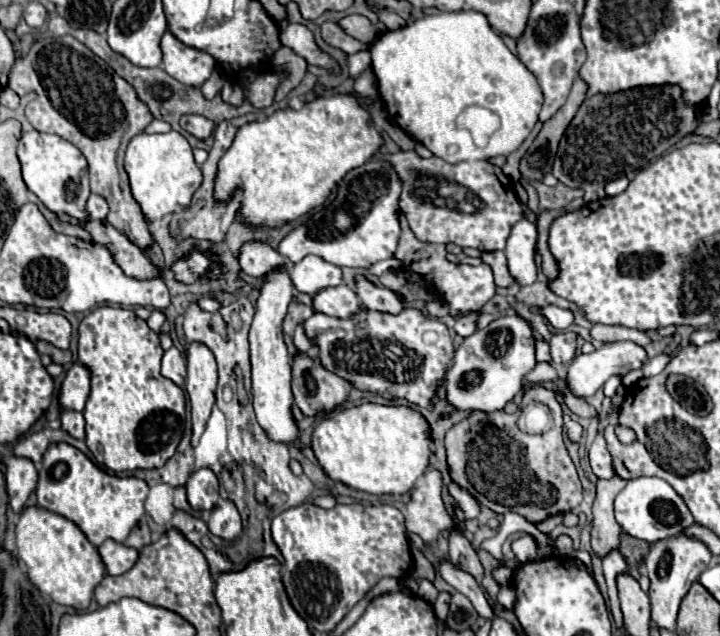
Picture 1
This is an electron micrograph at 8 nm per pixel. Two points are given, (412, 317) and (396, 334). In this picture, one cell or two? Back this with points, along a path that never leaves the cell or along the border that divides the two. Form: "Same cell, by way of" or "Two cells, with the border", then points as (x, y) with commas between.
Same cell, by way of (407, 334)

